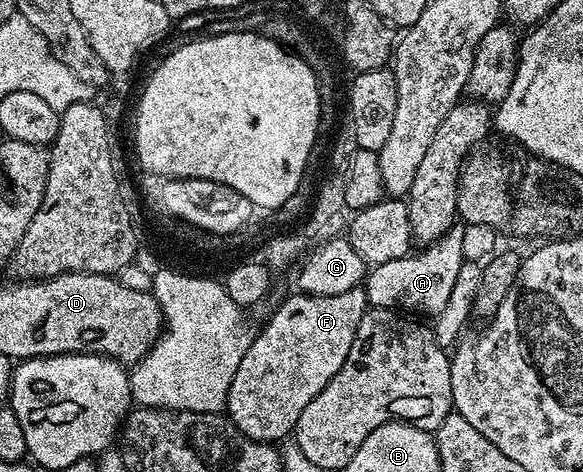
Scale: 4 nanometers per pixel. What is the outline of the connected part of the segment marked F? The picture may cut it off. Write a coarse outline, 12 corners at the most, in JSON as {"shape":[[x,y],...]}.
{"shape":[[361,287],[287,298],[244,346],[227,416],[292,434],[370,308]]}

